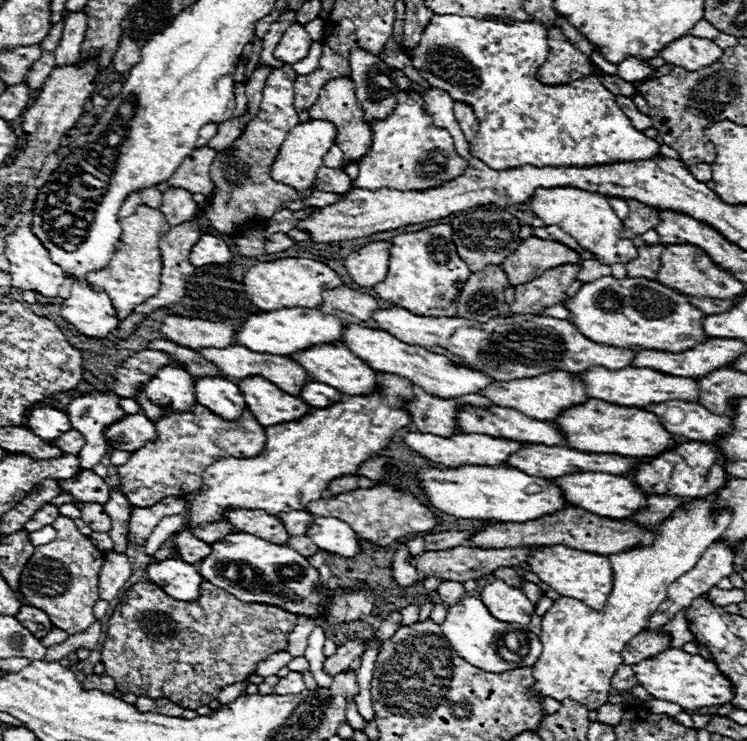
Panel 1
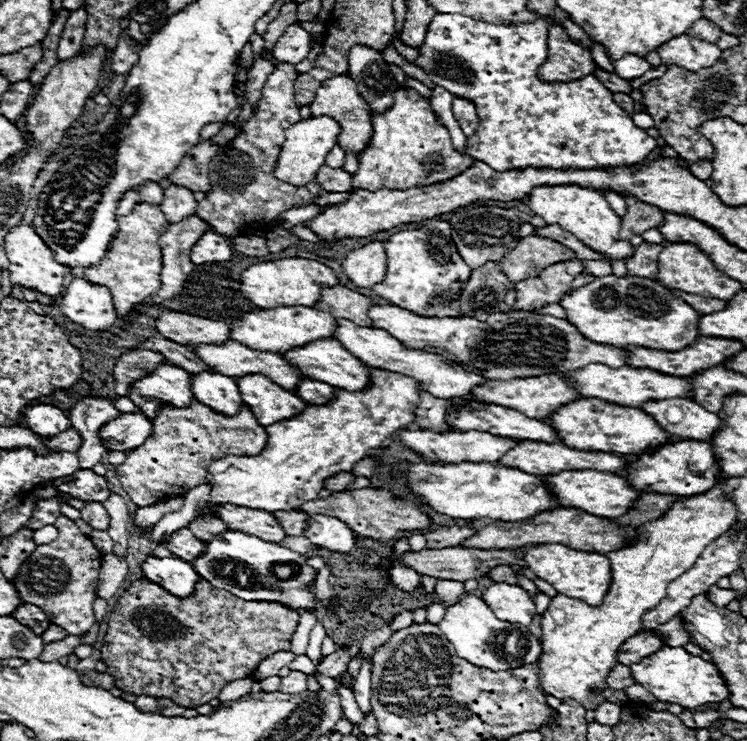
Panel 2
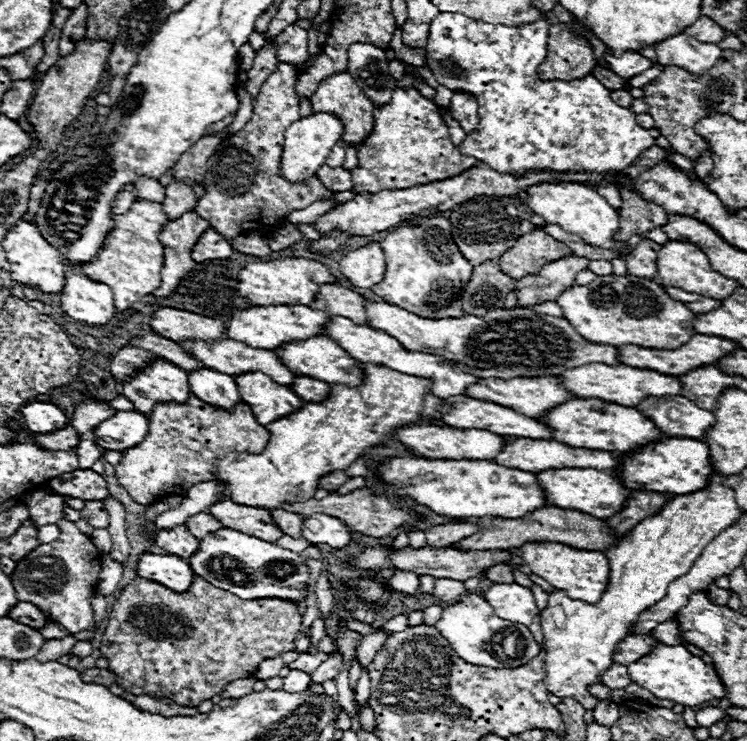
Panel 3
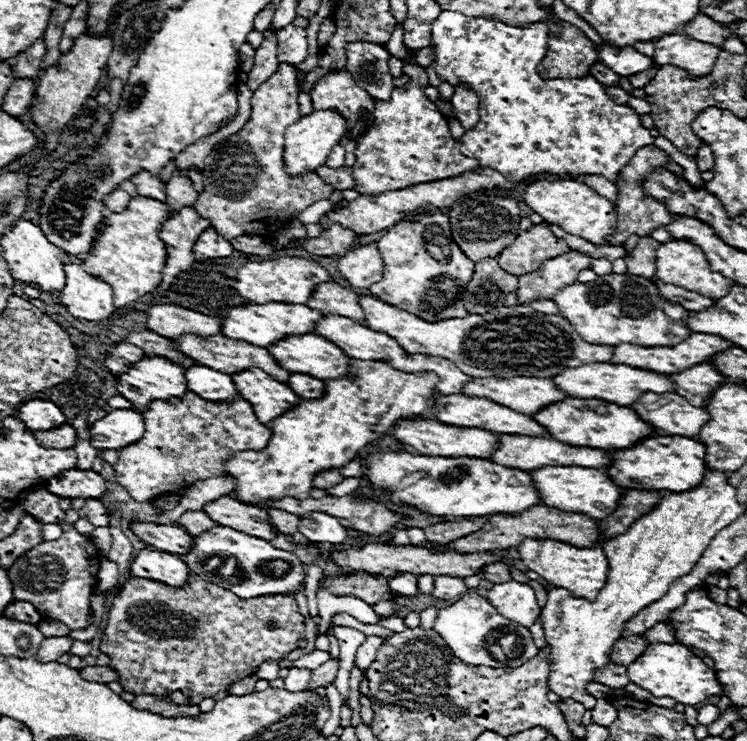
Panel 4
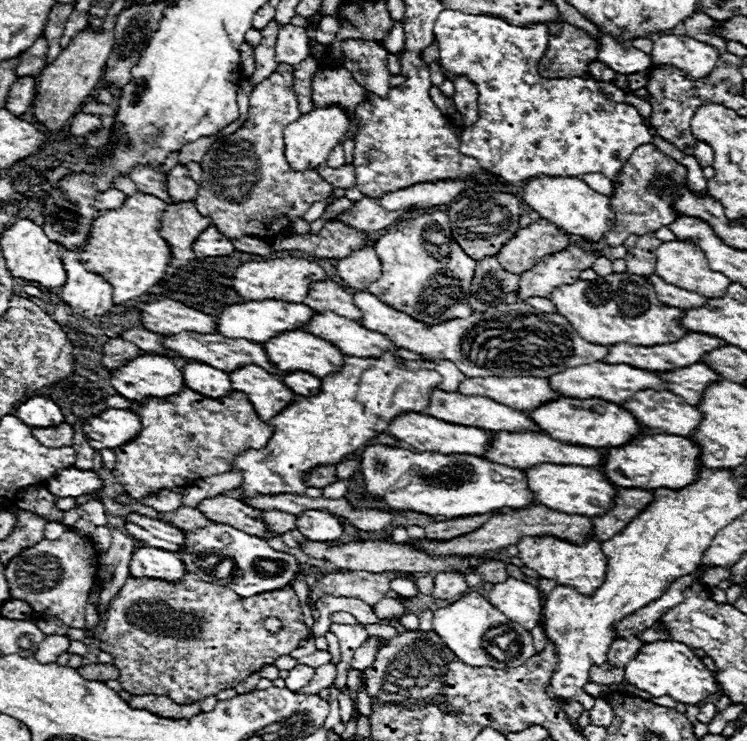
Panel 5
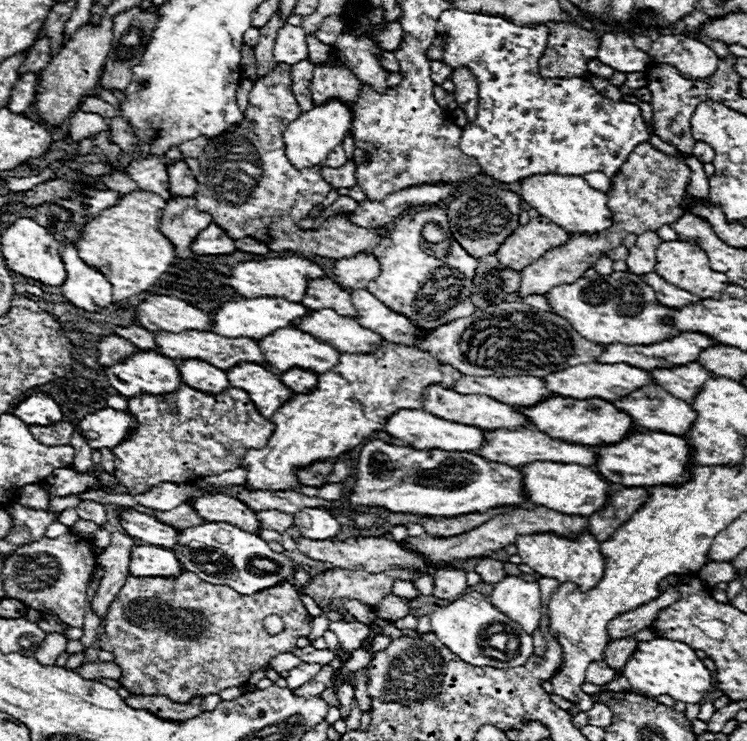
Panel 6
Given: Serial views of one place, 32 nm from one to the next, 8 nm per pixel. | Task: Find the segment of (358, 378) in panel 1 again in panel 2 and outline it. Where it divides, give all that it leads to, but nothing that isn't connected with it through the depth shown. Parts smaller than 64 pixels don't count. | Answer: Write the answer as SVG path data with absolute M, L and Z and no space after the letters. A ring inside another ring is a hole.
M328 338L314 340L304 346L296 346L288 352L284 352L282 356L294 368L298 368L304 376L328 382L330 386L344 386L346 390L360 390L360 386L368 384L368 368L358 358L354 358L346 348L342 348L340 342L336 342L336 340L328 340Z

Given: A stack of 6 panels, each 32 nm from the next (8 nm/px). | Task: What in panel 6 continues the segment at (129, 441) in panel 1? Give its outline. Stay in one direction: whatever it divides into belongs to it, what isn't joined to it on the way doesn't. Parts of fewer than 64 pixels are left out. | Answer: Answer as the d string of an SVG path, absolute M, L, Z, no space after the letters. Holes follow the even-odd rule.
M104 408L94 414L86 414L78 420L78 430L86 438L88 446L94 450L112 448L126 440L126 436L134 430L136 420L122 410Z

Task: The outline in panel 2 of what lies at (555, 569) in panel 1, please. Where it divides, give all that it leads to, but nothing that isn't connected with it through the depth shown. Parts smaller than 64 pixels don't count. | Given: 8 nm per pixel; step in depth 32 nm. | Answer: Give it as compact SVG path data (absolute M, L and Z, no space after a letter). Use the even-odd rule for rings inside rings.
M534 544L534 546L526 546L522 550L524 550L526 566L538 578L552 584L556 592L566 594L568 598L578 598L578 600L592 604L592 606L602 604L602 598L608 592L610 580L612 580L610 562L604 554L574 550L574 548L568 548L564 544Z

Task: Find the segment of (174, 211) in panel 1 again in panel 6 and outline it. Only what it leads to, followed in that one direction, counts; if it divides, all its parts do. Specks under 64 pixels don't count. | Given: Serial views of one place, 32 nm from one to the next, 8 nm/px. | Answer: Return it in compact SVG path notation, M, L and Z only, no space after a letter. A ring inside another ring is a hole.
M178 160L168 166L170 176L170 192L172 194L194 194L196 192L196 180L192 170L186 166L186 162Z

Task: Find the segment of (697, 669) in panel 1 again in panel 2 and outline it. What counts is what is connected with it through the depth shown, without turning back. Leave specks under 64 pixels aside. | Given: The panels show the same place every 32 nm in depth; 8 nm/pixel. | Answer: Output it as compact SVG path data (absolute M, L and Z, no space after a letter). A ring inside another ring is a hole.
M662 646L658 652L642 658L636 664L630 664L632 678L644 686L648 692L652 692L658 700L680 704L682 708L698 708L702 704L722 702L728 700L728 688L722 676L718 674L716 666L712 662L704 662L700 656L688 654L682 646Z

